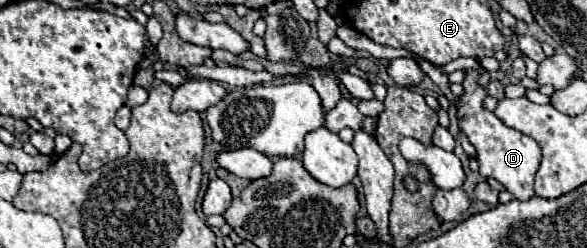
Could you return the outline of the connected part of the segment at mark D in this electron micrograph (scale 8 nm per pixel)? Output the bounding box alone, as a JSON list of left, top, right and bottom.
[458,70,542,200]

